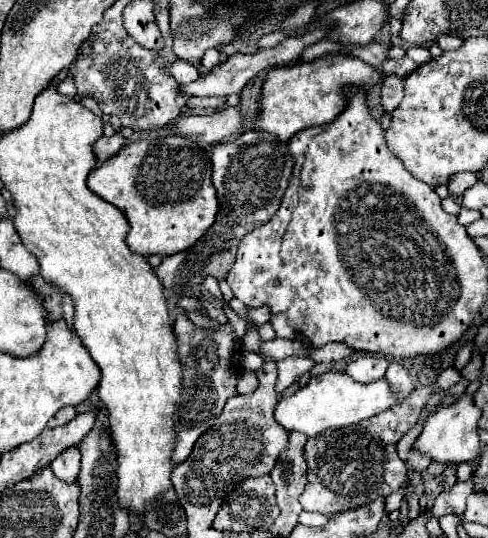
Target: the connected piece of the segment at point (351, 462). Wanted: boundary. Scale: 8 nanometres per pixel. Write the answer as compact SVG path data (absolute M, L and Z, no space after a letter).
M452 365L438 375L434 385L416 387L408 395L408 399L396 403L388 411L356 425L324 431L308 439L304 447L304 455L308 461L308 483L300 495L300 505L304 507L304 511L316 511L324 515L344 513L370 503L378 495L388 497L392 491L406 485L408 469L396 453L396 443L406 431L416 425L428 397L436 389L450 389L460 381L460 377L460 371Z

